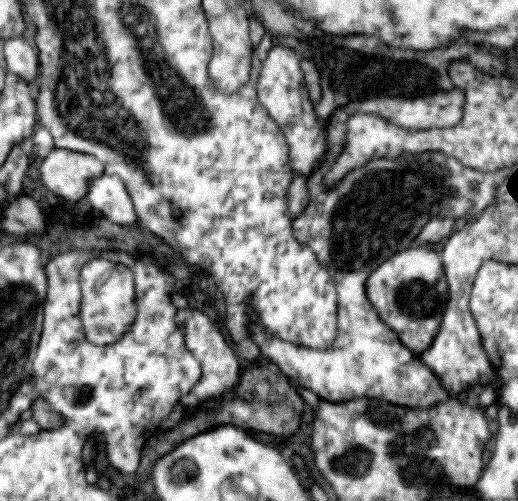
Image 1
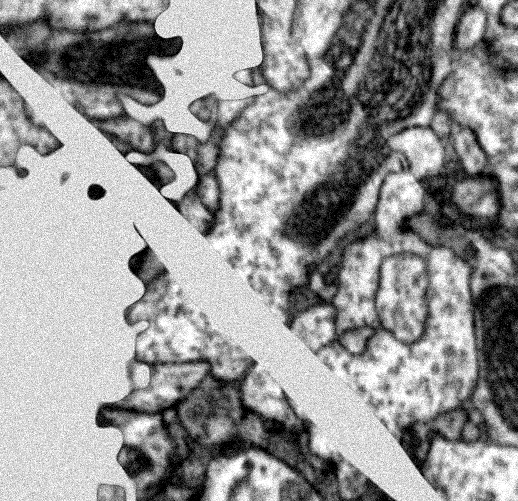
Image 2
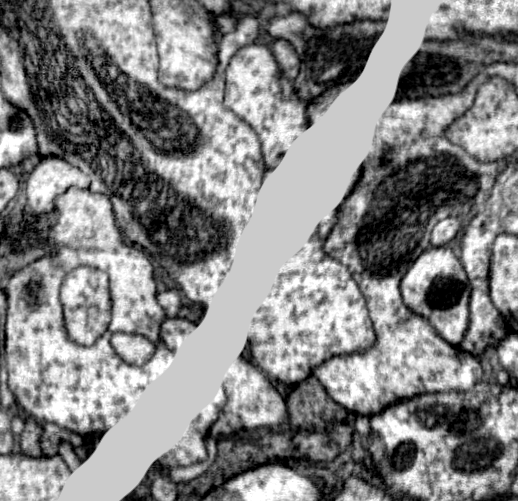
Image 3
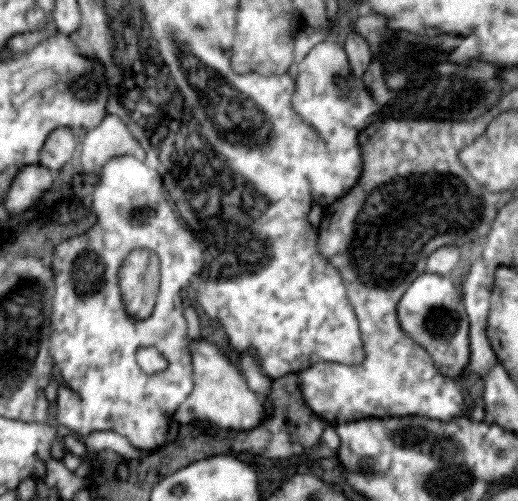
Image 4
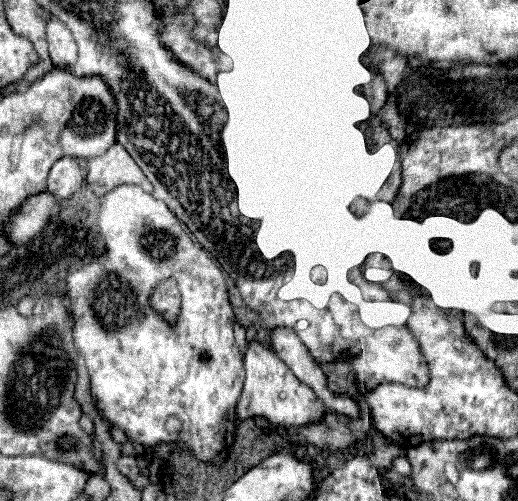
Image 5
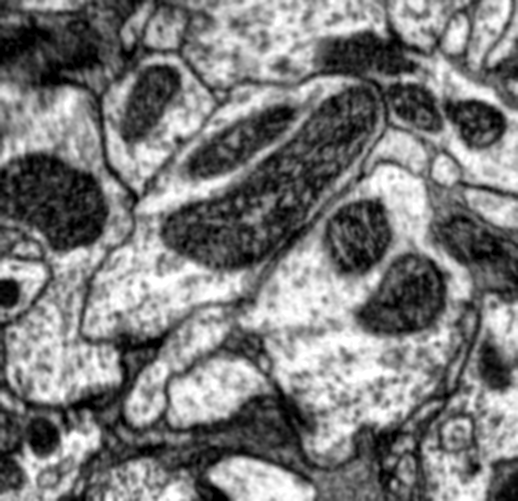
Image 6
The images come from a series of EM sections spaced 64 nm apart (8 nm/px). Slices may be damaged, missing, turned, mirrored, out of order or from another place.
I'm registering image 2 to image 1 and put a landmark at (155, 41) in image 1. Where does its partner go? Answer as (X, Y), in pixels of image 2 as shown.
(340, 31)

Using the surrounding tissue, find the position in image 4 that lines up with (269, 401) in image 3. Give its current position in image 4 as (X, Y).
(235, 393)

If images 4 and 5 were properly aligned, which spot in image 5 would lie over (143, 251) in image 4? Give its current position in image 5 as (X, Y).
(166, 276)

